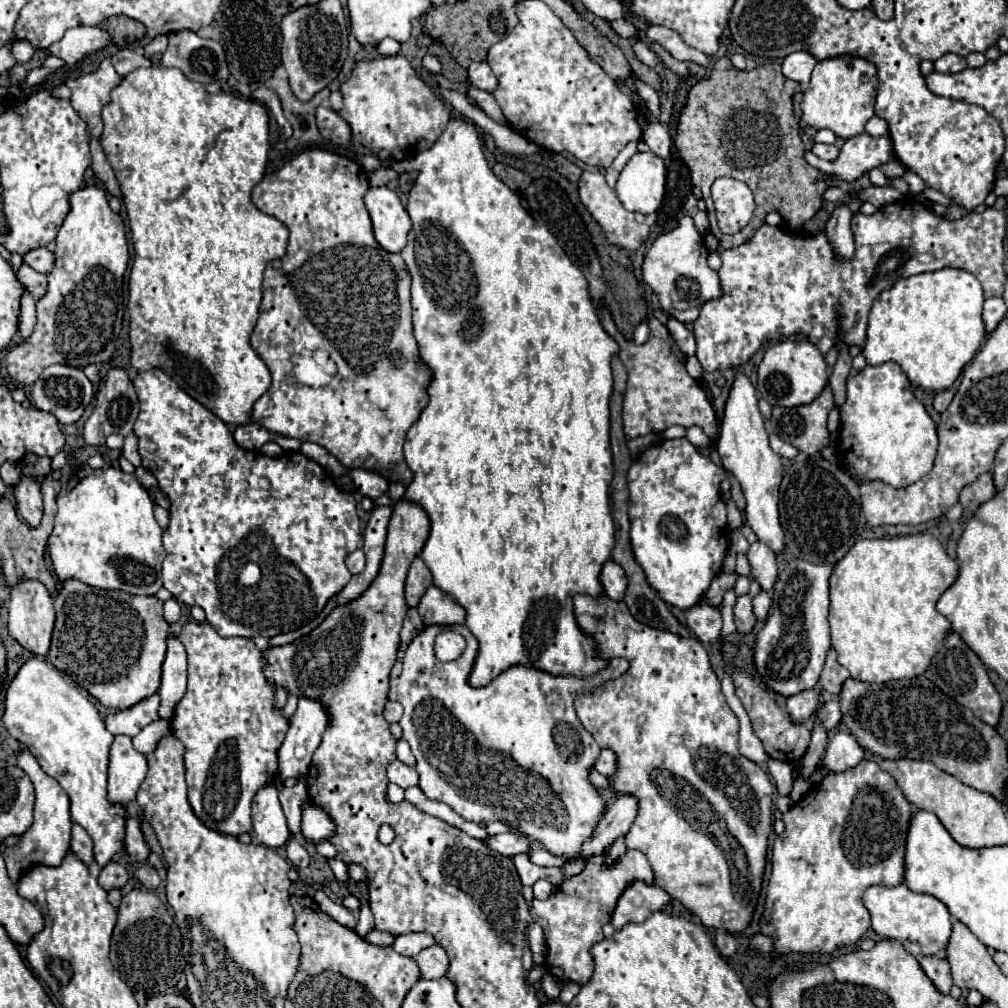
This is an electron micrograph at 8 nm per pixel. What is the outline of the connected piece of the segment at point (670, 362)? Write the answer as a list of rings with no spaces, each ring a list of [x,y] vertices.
[[[601,307],[601,325],[617,341],[621,361],[631,361],[631,365],[625,365],[629,379],[627,379],[627,391],[623,403],[623,425],[625,425],[625,435],[629,439],[647,433],[661,433],[671,425],[683,425],[683,427],[699,425],[711,439],[717,437],[715,411],[707,401],[705,391],[697,385],[693,377],[689,377],[685,369],[687,357],[679,351],[679,347],[675,345],[673,337],[669,335],[667,327],[661,321],[657,319],[651,321],[649,325],[651,337],[643,345],[631,343],[631,357],[627,357],[627,339],[617,331],[605,307]]]

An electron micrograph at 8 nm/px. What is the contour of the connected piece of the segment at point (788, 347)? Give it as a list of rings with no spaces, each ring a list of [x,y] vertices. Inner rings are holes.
[[[781,341],[765,351],[757,369],[757,393],[771,405],[799,407],[811,403],[827,385],[827,363],[811,341]]]

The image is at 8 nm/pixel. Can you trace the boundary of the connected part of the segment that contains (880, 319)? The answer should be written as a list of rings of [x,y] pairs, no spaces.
[[[945,267],[931,273],[919,273],[907,279],[899,279],[891,289],[883,291],[879,299],[873,303],[867,323],[867,345],[863,347],[867,365],[881,365],[893,361],[901,365],[911,383],[931,391],[949,389],[953,381],[959,377],[965,363],[973,359],[981,341],[985,339],[985,325],[981,311],[983,311],[983,289],[977,277],[969,271]]]

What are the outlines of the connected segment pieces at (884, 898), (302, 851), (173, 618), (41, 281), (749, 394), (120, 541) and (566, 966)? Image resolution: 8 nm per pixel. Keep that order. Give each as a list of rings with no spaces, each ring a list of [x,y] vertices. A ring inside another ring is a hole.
[[[905,883],[897,887],[869,887],[863,895],[863,903],[871,913],[871,927],[885,939],[909,939],[909,951],[913,955],[937,955],[947,947],[951,937],[951,913],[937,897],[927,893],[915,893]]]
[[[290,838],[286,844],[287,859],[292,862],[297,869],[303,869],[309,865],[310,856],[303,845]]]
[[[167,599],[167,601],[165,601],[163,619],[165,619],[169,625],[173,625],[173,623],[177,623],[177,621],[181,619],[181,607],[179,607],[179,603],[177,603],[175,599]]]
[[[27,263],[21,265],[19,279],[27,287],[27,291],[33,295],[35,301],[39,301],[39,297],[43,297],[43,293],[47,291],[47,275],[31,269]]]
[[[739,375],[733,383],[731,395],[725,405],[725,417],[717,437],[717,453],[723,461],[723,467],[733,473],[739,481],[745,495],[745,521],[755,531],[757,539],[765,543],[773,553],[785,549],[785,535],[779,523],[779,485],[783,477],[781,457],[769,447],[769,437],[765,431],[765,421],[757,407],[757,395],[751,381],[745,375]]]
[[[119,467],[83,469],[63,483],[57,493],[57,515],[53,533],[49,535],[49,557],[61,581],[79,579],[101,589],[121,589],[131,595],[155,595],[163,587],[161,561],[165,559],[165,549],[161,535],[163,531],[153,517],[153,503],[147,491],[137,483],[135,475],[123,473]]]
[[[605,849],[601,855],[587,857],[585,867],[579,875],[573,875],[571,879],[563,881],[563,885],[559,885],[549,899],[540,901],[534,898],[529,909],[533,921],[537,921],[545,933],[547,971],[561,981],[569,979],[579,985],[585,985],[591,979],[591,945],[603,939],[603,925],[611,923],[615,901],[619,901],[623,889],[627,889],[627,885],[635,881],[653,883],[651,865],[641,851],[627,849],[625,855],[615,859],[611,865],[605,865],[607,853],[609,851]]]

